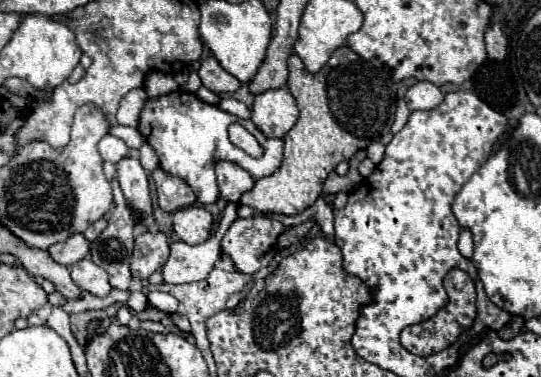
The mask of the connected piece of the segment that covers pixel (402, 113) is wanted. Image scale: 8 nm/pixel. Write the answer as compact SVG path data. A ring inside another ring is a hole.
M399 99L396 114L395 114L395 120L391 127L391 132L393 134L398 133L398 131L400 131L404 127L404 125L407 123L409 119L410 114L411 112L408 109L404 99Z

